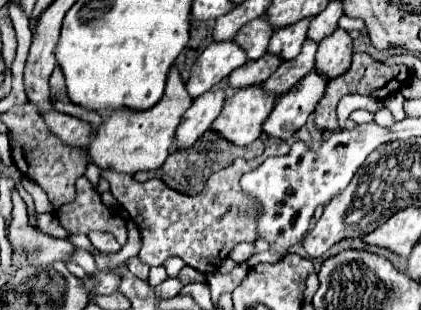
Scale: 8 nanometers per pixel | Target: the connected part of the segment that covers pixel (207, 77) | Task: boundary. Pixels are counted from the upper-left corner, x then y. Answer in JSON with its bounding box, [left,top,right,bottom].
[187,40,247,98]

